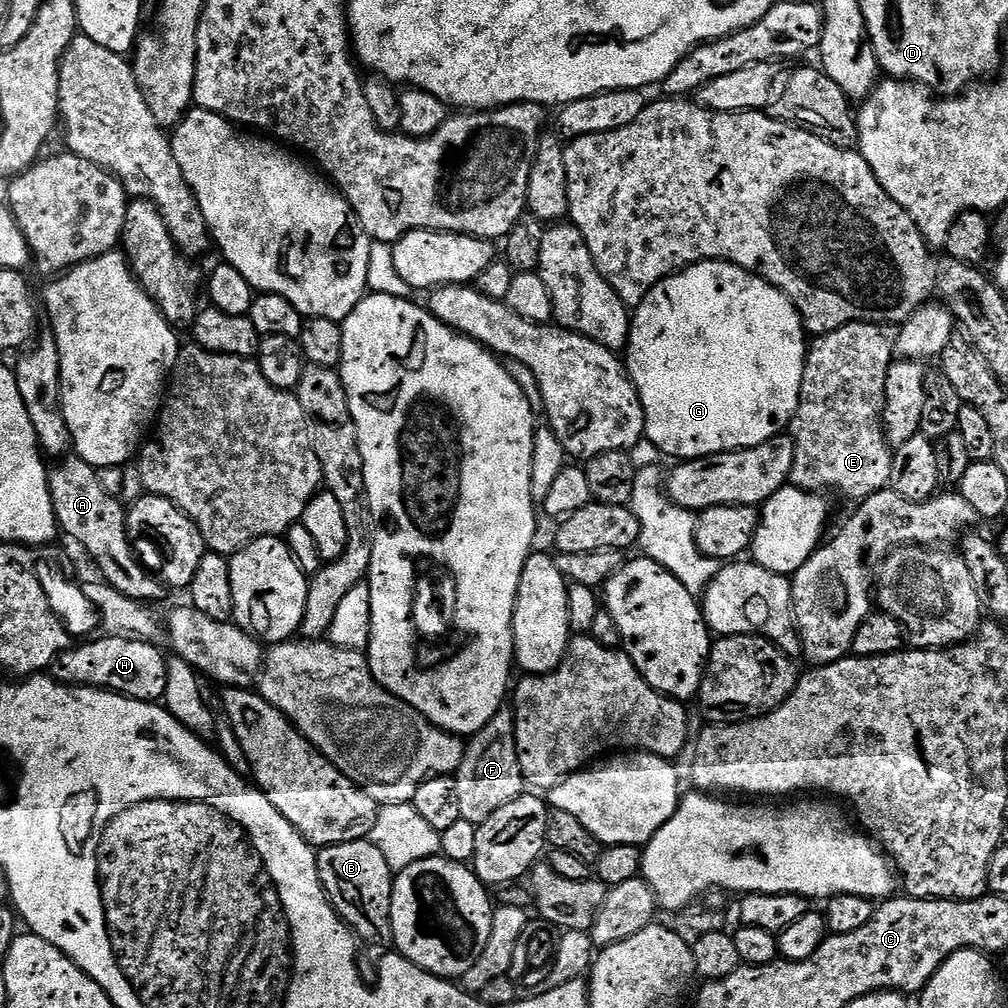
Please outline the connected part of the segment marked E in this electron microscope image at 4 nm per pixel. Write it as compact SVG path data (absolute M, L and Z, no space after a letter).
M895 323L847 324L811 341L804 357L804 373L800 387L800 405L792 415L790 435L794 442L794 466L791 483L807 492L823 493L823 488L841 492L853 502L865 500L875 492L883 492L892 479L892 454L884 433L886 402L886 370L896 356L896 339L900 333Z

